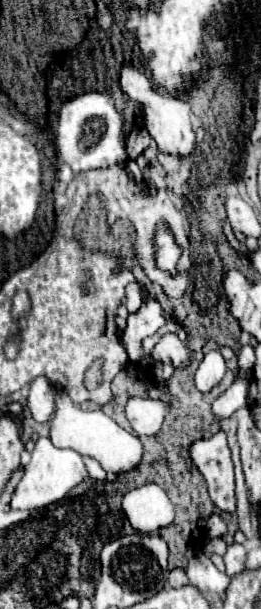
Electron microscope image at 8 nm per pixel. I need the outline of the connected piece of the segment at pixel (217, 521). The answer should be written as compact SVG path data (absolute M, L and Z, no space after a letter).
M213 514L207 522L207 532L211 538L217 538L217 536L225 536L227 534L227 526L223 522L223 518L219 514Z

